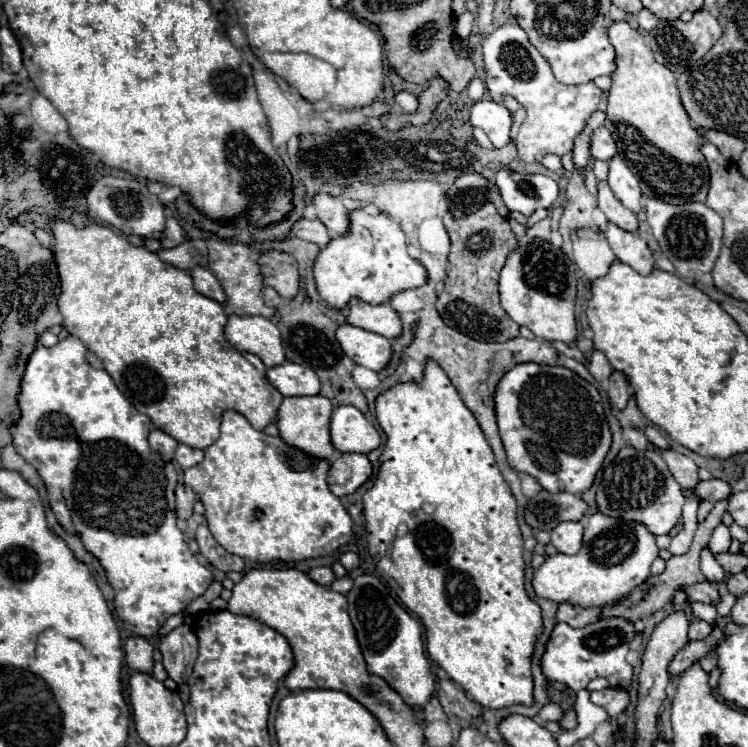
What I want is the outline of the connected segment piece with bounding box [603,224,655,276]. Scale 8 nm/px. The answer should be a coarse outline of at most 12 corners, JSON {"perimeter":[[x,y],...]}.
{"perimeter":[[609,224],[603,236],[621,262],[649,276],[653,252],[637,234]]}

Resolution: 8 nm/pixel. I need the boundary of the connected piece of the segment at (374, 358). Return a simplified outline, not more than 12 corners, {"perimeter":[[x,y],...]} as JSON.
{"perimeter":[[351,324],[337,340],[351,360],[381,372],[389,338]]}

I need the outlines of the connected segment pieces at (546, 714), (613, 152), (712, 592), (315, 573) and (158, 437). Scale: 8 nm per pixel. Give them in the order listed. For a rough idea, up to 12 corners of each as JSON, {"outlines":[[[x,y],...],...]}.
{"outlines":[[[547,704],[539,712],[541,722],[557,720],[565,716],[559,704]],[[607,128],[595,130],[593,158],[609,162],[617,144]],[[711,582],[679,588],[689,600],[719,602],[717,586]],[[327,566],[309,570],[317,584],[331,586],[335,580],[333,570]],[[151,430],[149,444],[163,460],[173,460],[177,440]]]}

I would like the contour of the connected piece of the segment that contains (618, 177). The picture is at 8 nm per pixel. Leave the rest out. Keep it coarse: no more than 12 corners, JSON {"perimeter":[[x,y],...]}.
{"perimeter":[[617,156],[609,186],[625,208],[641,210],[639,180]]}

